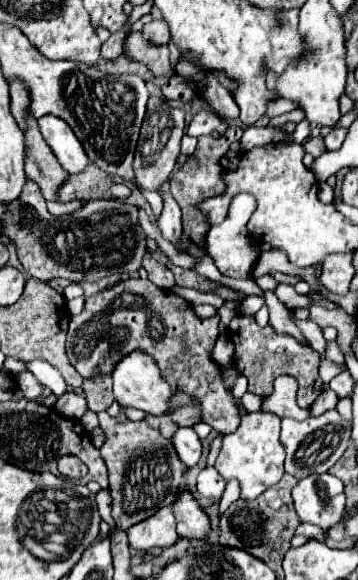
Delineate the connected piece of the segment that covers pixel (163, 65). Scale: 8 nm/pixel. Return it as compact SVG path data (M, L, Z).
M129 33L129 37L125 39L125 45L123 45L123 55L129 61L137 61L137 63L145 65L159 79L163 79L163 77L169 79L169 77L177 75L171 67L167 45L153 45L147 39L143 39L141 33Z

